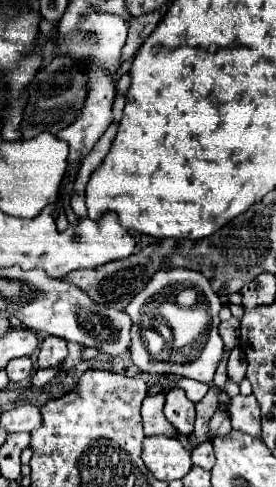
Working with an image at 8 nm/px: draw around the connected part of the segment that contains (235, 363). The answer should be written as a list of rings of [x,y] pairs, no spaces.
[[[234,347],[230,351],[230,357],[228,357],[228,379],[238,383],[246,377],[246,359],[244,359],[244,353],[240,347]]]

